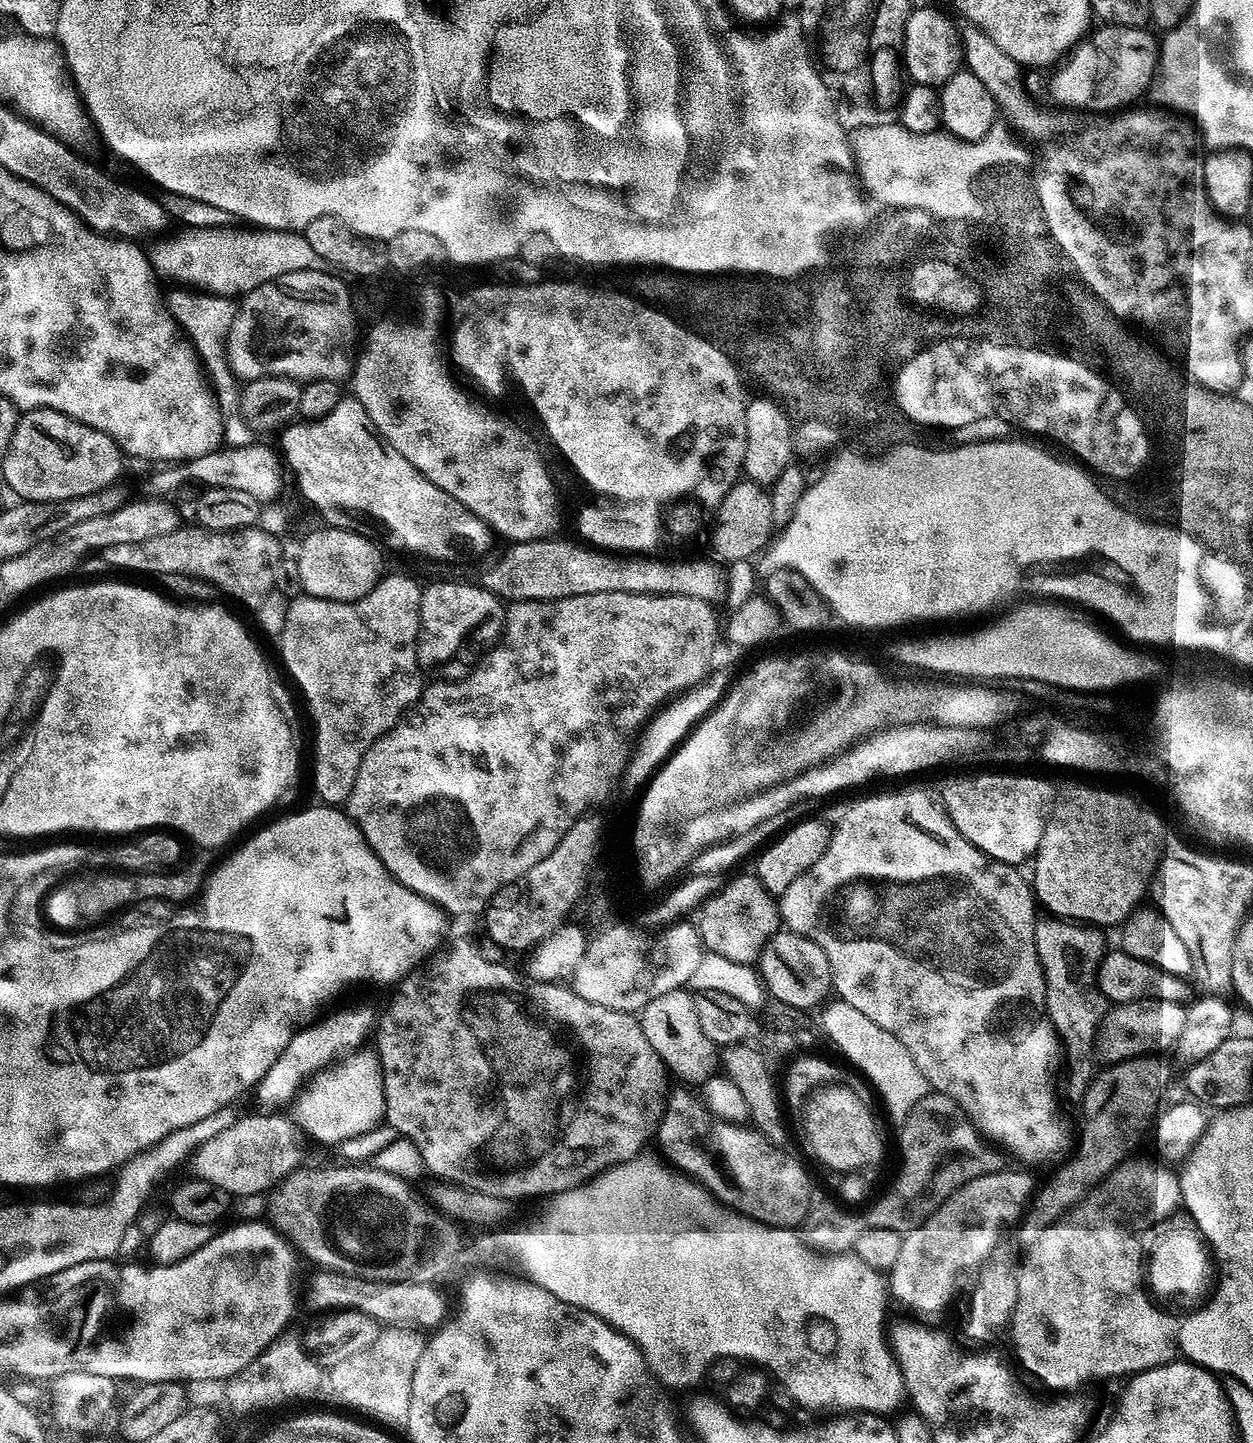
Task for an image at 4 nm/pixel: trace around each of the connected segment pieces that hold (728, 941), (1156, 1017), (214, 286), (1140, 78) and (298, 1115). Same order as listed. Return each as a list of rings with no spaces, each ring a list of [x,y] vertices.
[[[752,872],[732,879],[727,885],[725,883],[703,903],[701,910],[698,927],[705,949],[711,955],[739,964],[755,963],[769,937],[775,935],[780,926],[777,901],[768,894]]]
[[[1138,1000],[1132,1004],[1118,1004],[1109,1007],[1103,1013],[1102,1019],[1098,1025],[1098,1031],[1094,1036],[1094,1052],[1101,1056],[1105,1065],[1114,1065],[1122,1063],[1125,1060],[1131,1060],[1133,1057],[1149,1055],[1154,1046],[1164,1038],[1172,1038],[1179,1035],[1181,1029],[1187,1020],[1187,1007],[1183,1003],[1174,1003],[1169,1000]]]
[[[257,226],[194,228],[180,230],[177,236],[150,248],[150,263],[161,277],[169,276],[184,286],[205,293],[240,298],[259,284],[291,272],[326,272],[330,265],[310,246],[299,231],[278,232]]]
[[[1105,25],[1100,27],[1095,39],[1100,42],[1107,40],[1107,64],[1095,86],[1091,100],[1085,105],[1096,114],[1108,114],[1120,110],[1132,103],[1138,96],[1151,89],[1153,80],[1158,75],[1158,40],[1150,33],[1143,32],[1143,27],[1133,25]]]
[[[357,1050],[349,1052],[347,1056],[337,1059],[331,1066],[317,1072],[315,1076],[311,1077],[311,1079],[299,1089],[298,1095],[291,1101],[290,1106],[292,1106],[292,1111],[290,1111],[290,1116],[305,1137],[306,1135],[313,1136],[320,1144],[338,1144],[340,1142],[342,1144],[343,1142],[356,1139],[356,1137],[361,1136],[363,1132],[369,1132],[371,1128],[377,1127],[377,1125],[384,1120],[384,1092],[381,1090],[380,1086],[379,1060],[376,1057],[375,1051],[364,1051],[365,1050]]]

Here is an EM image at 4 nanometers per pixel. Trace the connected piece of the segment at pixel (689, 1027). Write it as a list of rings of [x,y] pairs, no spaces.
[[[676,988],[673,992],[658,994],[638,1013],[642,1026],[642,1034],[646,1034],[646,1042],[654,1046],[658,1058],[680,1080],[688,1084],[703,1085],[713,1076],[718,1068],[718,1046],[702,1034],[702,1026],[698,1026],[694,1014],[694,996],[691,991]]]

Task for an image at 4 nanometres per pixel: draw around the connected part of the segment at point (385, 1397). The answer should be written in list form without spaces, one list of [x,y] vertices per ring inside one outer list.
[[[384,1326],[381,1327],[380,1333],[377,1334],[374,1339],[370,1341],[370,1343],[363,1345],[355,1350],[349,1351],[347,1354],[349,1356],[344,1356],[340,1361],[337,1362],[336,1365],[333,1366],[332,1369],[327,1369],[326,1372],[326,1388],[332,1391],[332,1396],[337,1400],[340,1404],[345,1404],[345,1409],[351,1410],[353,1413],[362,1414],[360,1412],[365,1412],[365,1417],[371,1418],[376,1422],[384,1422],[382,1420],[400,1420],[403,1421],[405,1417],[408,1415],[408,1407],[410,1406],[410,1386],[414,1382],[414,1369],[418,1367],[418,1362],[420,1360],[425,1359],[426,1352],[424,1352],[424,1340],[419,1331],[415,1328],[401,1328],[399,1326]]]

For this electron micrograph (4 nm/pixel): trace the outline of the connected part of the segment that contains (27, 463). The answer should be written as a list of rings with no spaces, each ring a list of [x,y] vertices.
[[[49,408],[27,409],[17,419],[16,429],[10,438],[6,454],[2,457],[4,480],[17,492],[20,500],[65,500],[94,494],[117,483],[126,457],[113,444],[112,439],[58,410]]]

